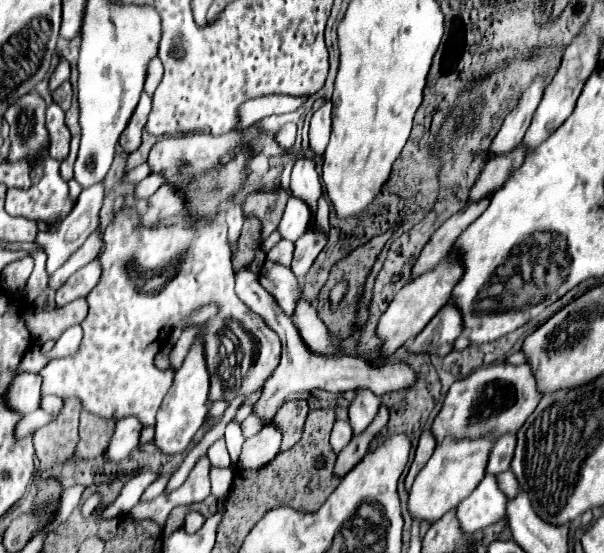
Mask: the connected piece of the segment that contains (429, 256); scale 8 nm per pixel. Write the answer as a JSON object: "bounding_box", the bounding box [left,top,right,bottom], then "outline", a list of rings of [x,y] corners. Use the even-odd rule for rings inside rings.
{"bounding_box":[412,194,492,276],"outline":[[[492,194],[484,196],[484,198],[478,200],[478,202],[470,202],[470,204],[466,204],[456,216],[448,218],[448,220],[432,234],[432,238],[430,238],[428,244],[424,246],[418,262],[416,262],[414,268],[412,268],[412,276],[420,276],[420,274],[424,274],[426,270],[434,268],[434,266],[452,250],[456,238],[488,208],[490,198],[492,198]]]}

